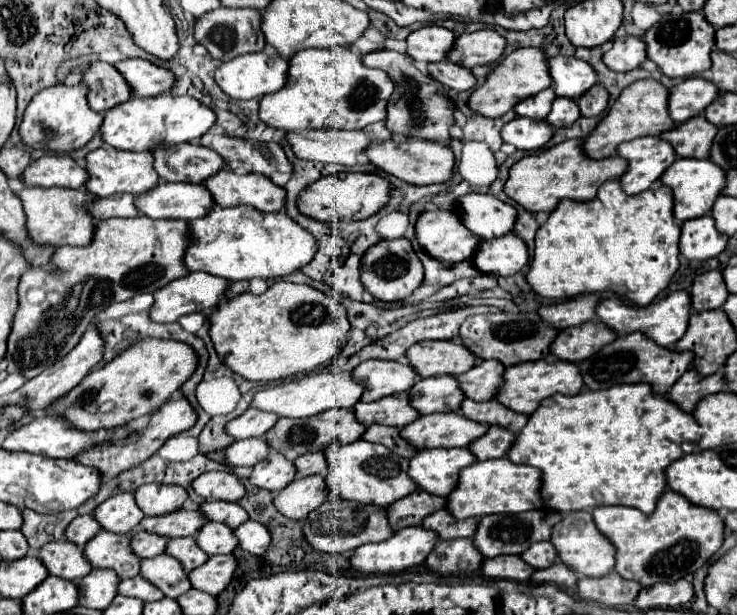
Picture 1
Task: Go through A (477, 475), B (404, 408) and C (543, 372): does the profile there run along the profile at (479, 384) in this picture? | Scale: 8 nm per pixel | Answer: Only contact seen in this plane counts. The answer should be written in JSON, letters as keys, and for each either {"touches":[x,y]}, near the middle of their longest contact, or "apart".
{"A":"apart","B":"apart","C":{"touches":[502,383]}}

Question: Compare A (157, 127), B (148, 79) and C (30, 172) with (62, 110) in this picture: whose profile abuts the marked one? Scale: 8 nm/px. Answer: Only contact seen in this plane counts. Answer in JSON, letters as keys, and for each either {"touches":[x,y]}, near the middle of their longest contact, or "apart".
{"A":{"touches":[101,123]},"B":"apart","C":{"touches":[57,153]}}

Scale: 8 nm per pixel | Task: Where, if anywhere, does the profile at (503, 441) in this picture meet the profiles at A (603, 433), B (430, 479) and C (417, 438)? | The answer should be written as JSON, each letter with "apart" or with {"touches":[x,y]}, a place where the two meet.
{"A":{"touches":[512,446]},"B":{"touches":[473,453]},"C":{"touches":[480,436]}}

